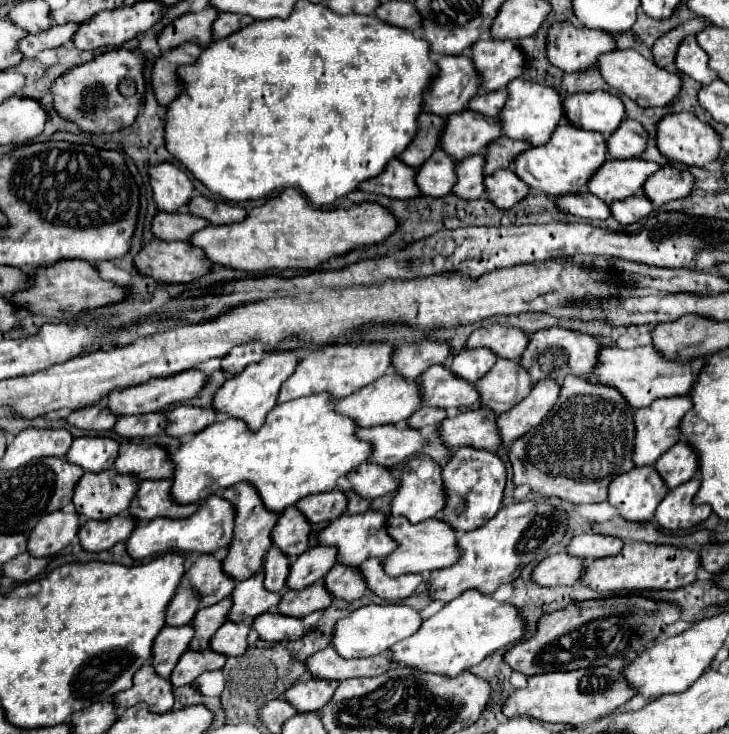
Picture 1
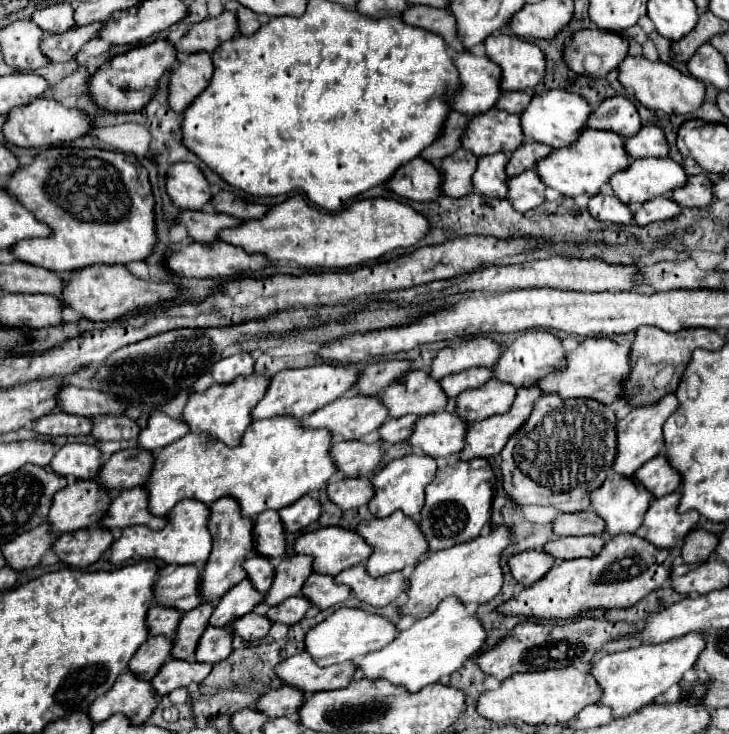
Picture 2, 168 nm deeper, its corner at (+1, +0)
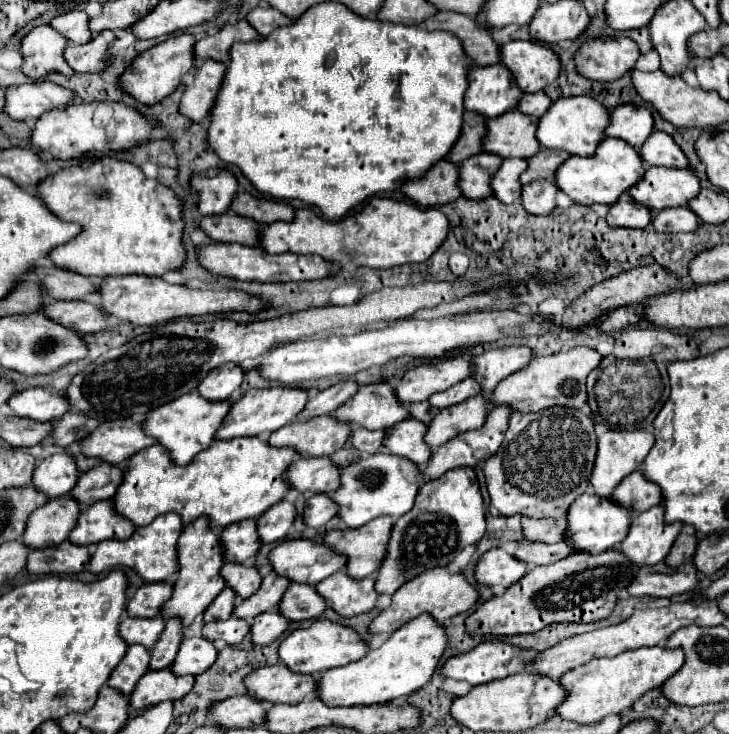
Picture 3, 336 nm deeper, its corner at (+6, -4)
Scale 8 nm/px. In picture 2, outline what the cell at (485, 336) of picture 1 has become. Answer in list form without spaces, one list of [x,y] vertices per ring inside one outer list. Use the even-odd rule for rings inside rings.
[[[485,335],[465,337],[437,353],[431,365],[431,375],[435,379],[443,379],[449,373],[457,373],[475,365],[493,367],[501,355],[503,347],[499,341]]]

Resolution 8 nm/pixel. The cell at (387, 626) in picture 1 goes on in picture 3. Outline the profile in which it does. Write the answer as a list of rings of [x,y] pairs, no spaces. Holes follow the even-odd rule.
[[[314,621],[308,627],[300,627],[292,631],[278,649],[280,661],[294,673],[304,673],[304,675],[320,675],[326,669],[348,665],[352,661],[358,661],[360,657],[366,655],[366,645],[360,639],[360,635],[344,625],[332,623],[332,621]]]

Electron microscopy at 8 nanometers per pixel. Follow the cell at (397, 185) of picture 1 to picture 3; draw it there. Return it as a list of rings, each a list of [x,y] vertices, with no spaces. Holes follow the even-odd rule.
[[[444,159],[430,169],[426,181],[410,181],[410,185],[404,185],[402,191],[422,207],[436,207],[462,197],[458,177],[458,165]]]

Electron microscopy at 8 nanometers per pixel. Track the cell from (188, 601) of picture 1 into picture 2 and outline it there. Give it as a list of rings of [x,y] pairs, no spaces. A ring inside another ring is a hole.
[[[153,605],[147,613],[147,627],[151,629],[151,635],[173,637],[175,631],[177,631],[179,621],[181,621],[181,613],[173,607]]]

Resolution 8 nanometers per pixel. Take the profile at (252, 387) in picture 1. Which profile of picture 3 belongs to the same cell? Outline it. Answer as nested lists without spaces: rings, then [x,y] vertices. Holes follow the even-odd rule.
[[[190,393],[152,409],[142,421],[142,429],[146,435],[154,437],[162,447],[168,449],[174,465],[186,465],[188,461],[194,459],[196,453],[200,453],[214,441],[214,429],[222,425],[222,417],[226,417],[226,409],[230,409],[228,401],[212,403],[206,401],[204,397],[198,397],[198,393]]]

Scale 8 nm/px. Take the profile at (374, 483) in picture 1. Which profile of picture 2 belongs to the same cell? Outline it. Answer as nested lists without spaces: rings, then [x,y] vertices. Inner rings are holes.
[[[335,477],[327,485],[329,499],[343,511],[367,505],[375,489],[367,477]]]

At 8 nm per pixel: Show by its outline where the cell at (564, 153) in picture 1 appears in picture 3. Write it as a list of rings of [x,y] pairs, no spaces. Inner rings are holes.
[[[606,137],[606,141],[598,145],[598,153],[594,153],[594,157],[574,155],[562,167],[558,167],[556,181],[558,181],[558,187],[580,205],[592,205],[592,203],[614,205],[624,191],[628,191],[644,177],[644,173],[646,173],[646,167],[638,149],[634,149],[622,139]]]

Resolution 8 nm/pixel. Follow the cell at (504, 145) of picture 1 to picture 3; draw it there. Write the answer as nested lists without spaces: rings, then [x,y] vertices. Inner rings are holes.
[[[542,149],[538,151],[538,155],[534,155],[530,161],[530,169],[526,169],[526,173],[522,173],[522,185],[536,181],[536,179],[554,179],[556,169],[570,157],[570,153],[566,151],[558,151],[558,149]]]

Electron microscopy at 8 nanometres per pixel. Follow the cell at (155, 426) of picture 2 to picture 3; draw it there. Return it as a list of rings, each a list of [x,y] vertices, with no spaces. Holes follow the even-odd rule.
[[[132,419],[102,421],[80,441],[80,449],[86,457],[98,457],[110,465],[122,465],[126,463],[126,457],[150,445],[154,445],[152,437],[146,437]]]

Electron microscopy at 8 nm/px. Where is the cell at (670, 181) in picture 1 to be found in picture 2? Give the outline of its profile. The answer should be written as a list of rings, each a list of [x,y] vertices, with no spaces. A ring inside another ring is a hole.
[[[689,175],[687,183],[681,189],[675,189],[671,195],[679,207],[707,207],[713,203],[711,179],[707,175]]]

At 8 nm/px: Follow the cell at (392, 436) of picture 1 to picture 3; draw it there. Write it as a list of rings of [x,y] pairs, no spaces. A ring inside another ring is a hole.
[[[298,457],[284,473],[290,489],[298,493],[326,493],[338,487],[338,467],[330,463],[328,457]]]

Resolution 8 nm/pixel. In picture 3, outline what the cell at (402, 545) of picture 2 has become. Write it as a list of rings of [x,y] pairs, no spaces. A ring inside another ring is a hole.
[[[378,517],[362,525],[362,529],[326,531],[322,543],[338,555],[346,557],[346,569],[350,577],[362,579],[376,573],[382,561],[382,553],[386,553],[390,525],[390,517]]]

